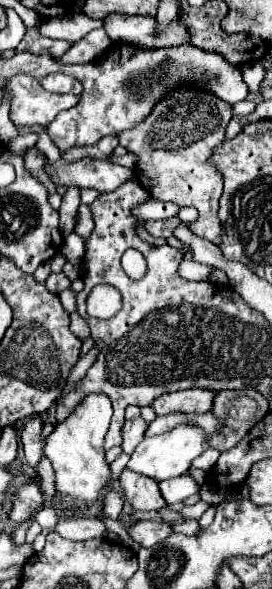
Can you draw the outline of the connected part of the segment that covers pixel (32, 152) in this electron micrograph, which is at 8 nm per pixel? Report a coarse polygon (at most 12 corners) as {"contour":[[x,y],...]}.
{"contour":[[34,146],[24,154],[26,170],[32,172],[48,193],[53,193],[52,182],[46,178],[42,166],[42,152]]}

